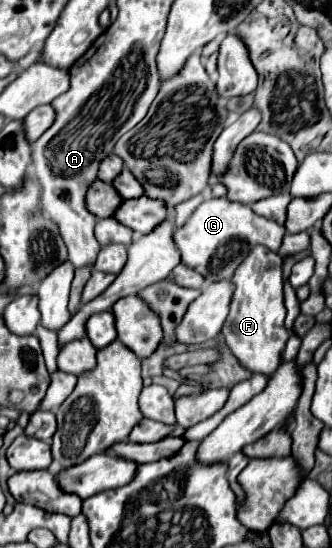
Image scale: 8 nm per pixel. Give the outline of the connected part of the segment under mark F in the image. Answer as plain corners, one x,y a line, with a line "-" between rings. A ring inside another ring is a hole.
258,245
236,269
232,283
236,289
230,315
222,327
226,345
244,369
260,375
274,375
282,363
282,351
290,337
290,331
284,327
286,307
282,295
282,259
266,247

